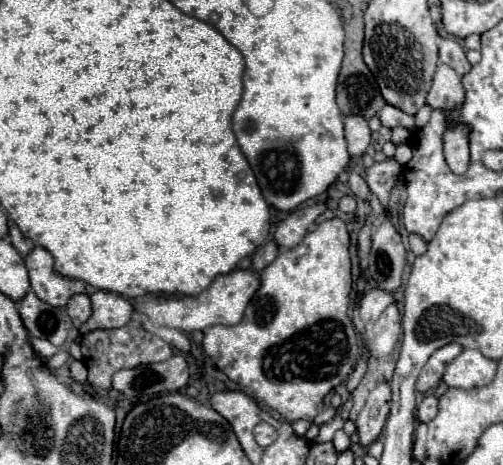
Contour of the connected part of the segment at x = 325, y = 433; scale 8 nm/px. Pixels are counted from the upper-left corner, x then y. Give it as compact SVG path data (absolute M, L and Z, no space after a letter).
M336 415L330 423L322 425L322 427L320 427L320 435L314 439L314 443L316 443L316 441L324 441L324 439L326 439L326 441L328 441L328 439L332 439L334 431L336 431L336 429L342 429L342 425L336 425L336 423L340 423L340 419L342 419L342 417L340 417L340 415Z

